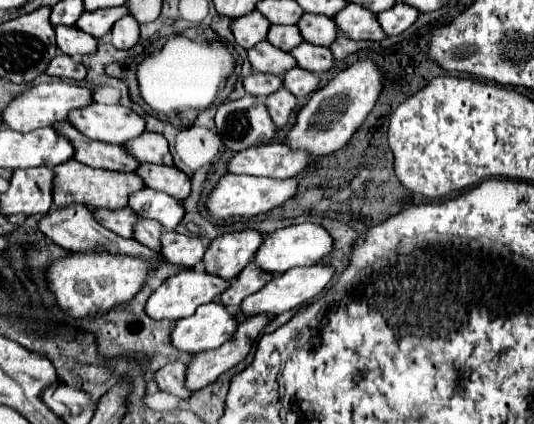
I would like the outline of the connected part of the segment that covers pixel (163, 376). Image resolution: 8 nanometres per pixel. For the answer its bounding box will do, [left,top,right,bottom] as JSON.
[155,361,193,399]

